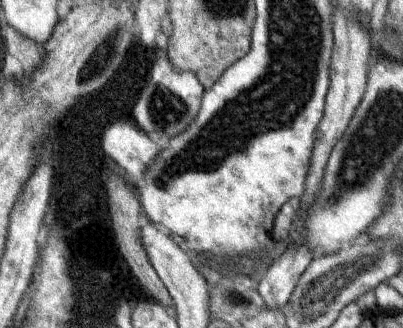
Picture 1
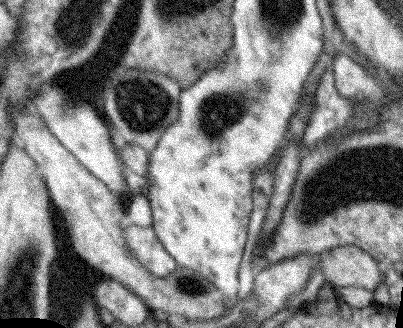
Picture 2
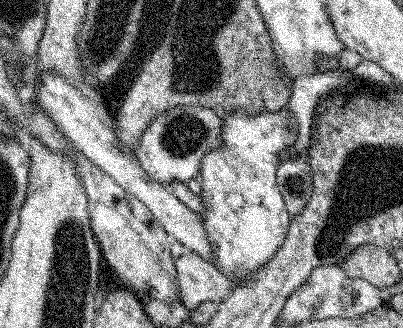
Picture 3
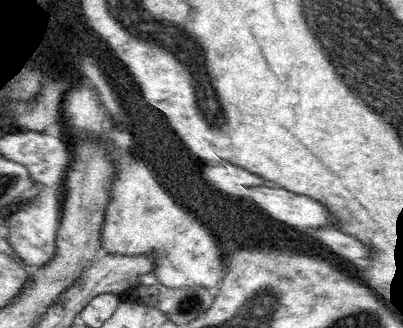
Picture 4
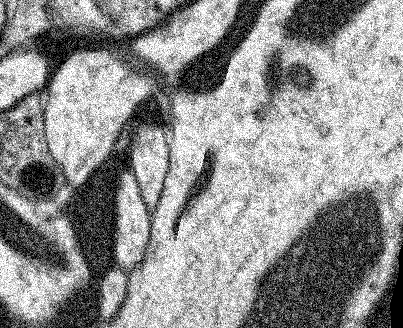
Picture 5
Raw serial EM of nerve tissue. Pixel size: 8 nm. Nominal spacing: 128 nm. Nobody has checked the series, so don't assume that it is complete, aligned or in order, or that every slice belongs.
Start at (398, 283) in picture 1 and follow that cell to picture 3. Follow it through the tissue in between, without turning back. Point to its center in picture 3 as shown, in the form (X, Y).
(377, 266)

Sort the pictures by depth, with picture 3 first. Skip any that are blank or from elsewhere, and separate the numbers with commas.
3, 2, 1, 5, 4

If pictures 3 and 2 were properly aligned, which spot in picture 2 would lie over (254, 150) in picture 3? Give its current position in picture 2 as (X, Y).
(224, 136)

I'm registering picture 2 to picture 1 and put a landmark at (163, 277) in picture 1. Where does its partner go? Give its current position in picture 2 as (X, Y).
(125, 256)

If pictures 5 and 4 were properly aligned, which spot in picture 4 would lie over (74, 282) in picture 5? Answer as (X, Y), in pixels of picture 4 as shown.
(304, 289)

